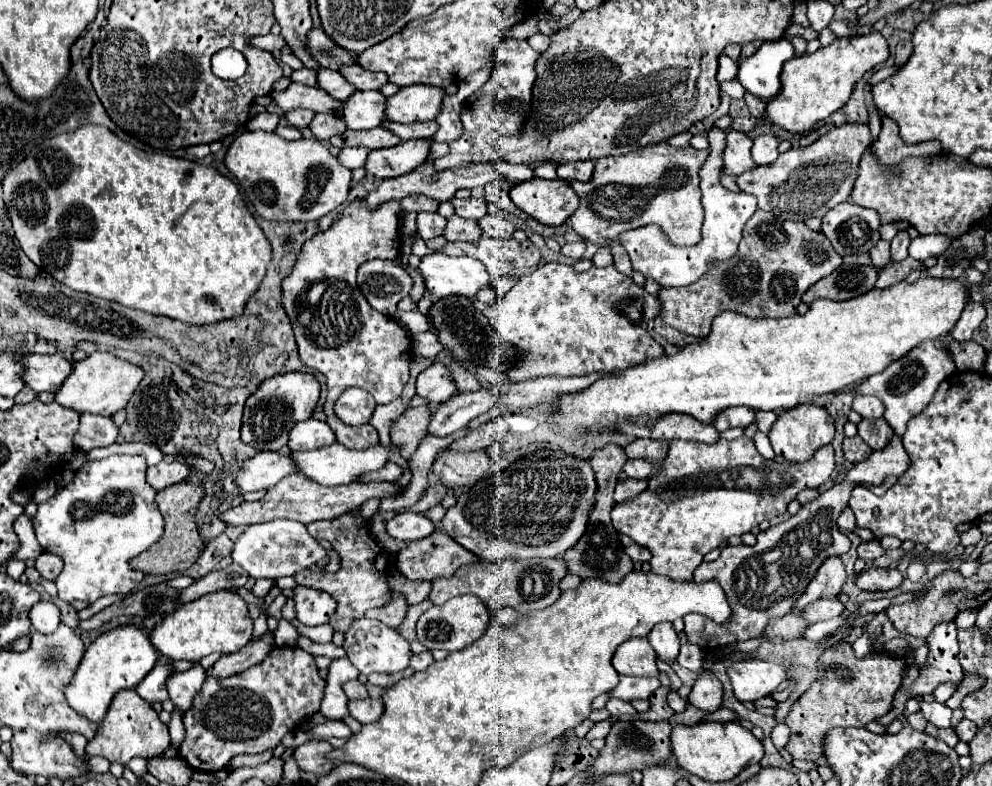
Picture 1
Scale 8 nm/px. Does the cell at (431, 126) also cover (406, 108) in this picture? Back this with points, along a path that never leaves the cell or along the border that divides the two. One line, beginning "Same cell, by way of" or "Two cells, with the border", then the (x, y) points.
Two cells, with the border (385, 123), (416, 123), (436, 120)

